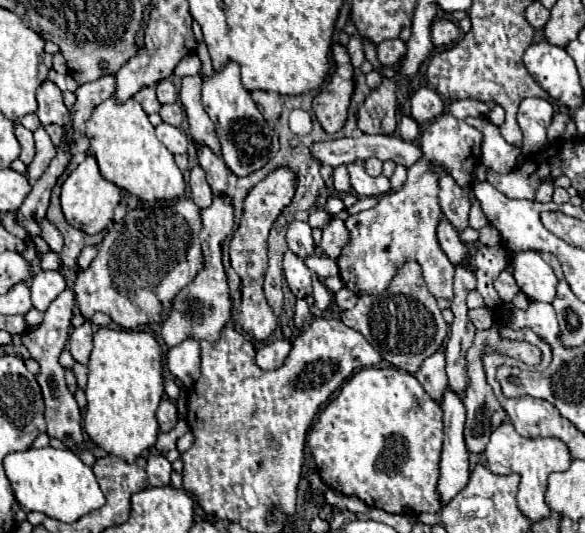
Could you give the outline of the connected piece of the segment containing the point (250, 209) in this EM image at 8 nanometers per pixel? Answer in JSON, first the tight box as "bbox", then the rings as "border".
{"bbox":[229,168,297,340],"border":[[[277,168],[267,178],[263,178],[257,186],[253,186],[253,190],[247,194],[245,204],[243,204],[241,224],[231,240],[231,250],[229,250],[231,266],[241,276],[241,282],[243,282],[243,288],[241,288],[243,302],[241,302],[239,324],[255,340],[269,338],[273,334],[273,330],[277,328],[277,318],[275,318],[273,310],[269,308],[265,294],[263,294],[263,274],[267,268],[267,238],[269,238],[269,230],[271,230],[275,218],[283,212],[283,208],[295,196],[295,188],[297,188],[295,176],[297,174],[291,168]]]}

